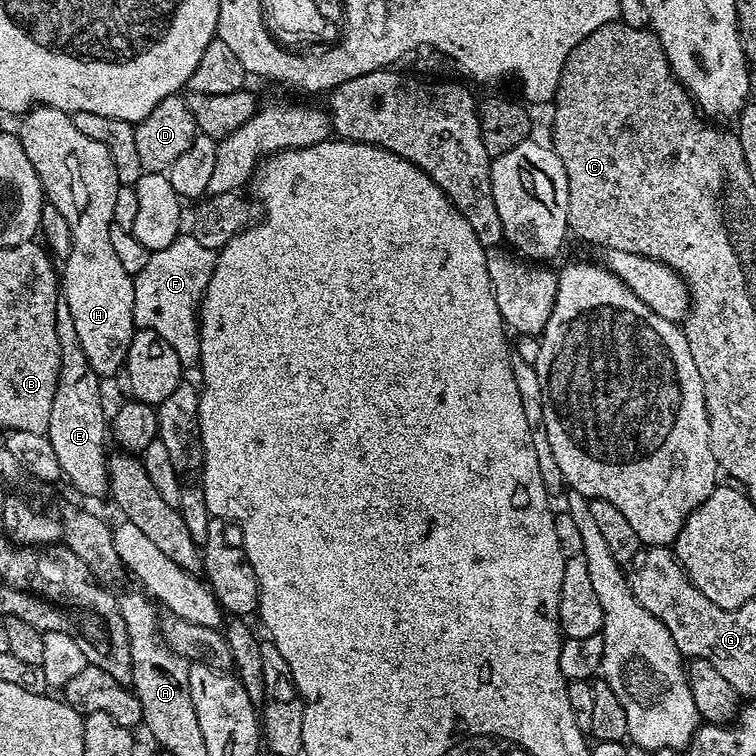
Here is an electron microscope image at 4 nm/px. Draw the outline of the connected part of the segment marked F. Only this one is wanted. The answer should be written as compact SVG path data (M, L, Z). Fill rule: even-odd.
M181 232L170 246L151 253L144 270L133 277L134 314L139 329L152 329L173 347L183 369L195 369L201 358L198 308L219 253L202 246L190 232Z

